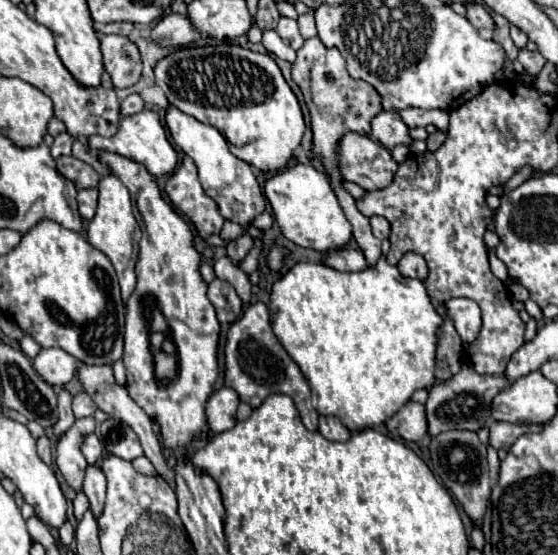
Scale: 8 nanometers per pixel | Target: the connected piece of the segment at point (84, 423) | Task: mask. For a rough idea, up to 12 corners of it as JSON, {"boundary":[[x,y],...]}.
{"boundary":[[91,416],[79,418],[59,438],[55,464],[65,482],[81,490],[87,460]]}

